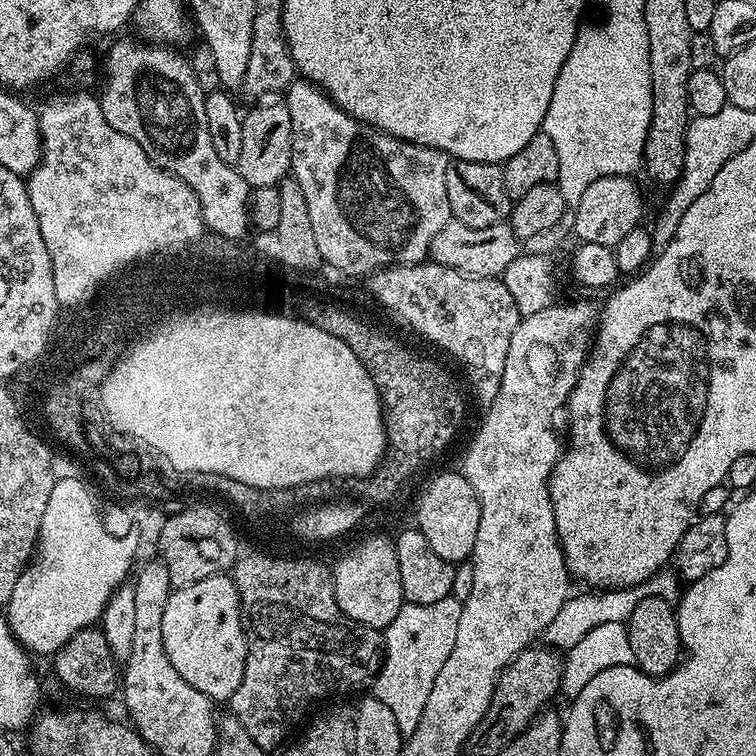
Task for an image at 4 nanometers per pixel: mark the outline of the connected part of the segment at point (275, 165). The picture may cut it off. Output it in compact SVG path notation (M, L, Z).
M256 102L252 109L243 113L242 122L242 155L234 165L240 176L247 182L249 189L275 188L292 171L292 127L290 126L290 110L287 103L268 104L272 102Z

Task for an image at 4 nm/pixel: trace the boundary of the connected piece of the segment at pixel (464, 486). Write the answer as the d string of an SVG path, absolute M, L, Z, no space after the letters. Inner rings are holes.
M463 471L456 472L440 472L424 489L420 492L420 501L416 504L416 520L415 527L426 538L426 542L430 542L430 550L434 550L436 554L446 562L450 562L454 566L461 562L467 561L474 550L474 538L478 538L478 518L480 517L480 503L478 502L478 494L474 490L474 486L470 486L470 482L464 476Z

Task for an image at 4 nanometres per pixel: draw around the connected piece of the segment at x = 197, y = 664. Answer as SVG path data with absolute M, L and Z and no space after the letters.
M221 574L173 590L168 595L166 610L162 613L162 642L166 646L166 658L170 658L170 666L174 666L174 670L178 670L178 674L182 674L182 678L194 686L194 690L206 694L213 702L231 701L234 690L238 690L242 682L248 653L248 640L244 636L244 621L240 619L240 595L235 579L231 575Z

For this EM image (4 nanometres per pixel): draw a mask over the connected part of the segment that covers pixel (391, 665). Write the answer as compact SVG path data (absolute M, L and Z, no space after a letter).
M447 596L438 602L429 604L405 603L398 610L394 622L382 632L382 663L376 679L370 688L374 690L375 699L382 702L382 706L390 709L394 714L394 722L398 722L401 737L407 738L414 734L418 726L418 718L422 718L422 710L426 710L426 698L430 698L430 690L434 686L434 678L438 678L438 670L442 670L442 662L450 658L450 650L454 650L454 638L458 638L458 618L460 617L461 601L455 596Z

